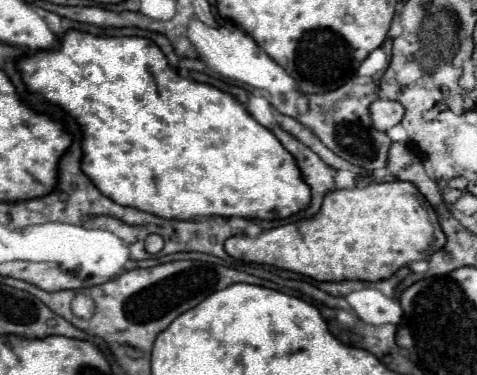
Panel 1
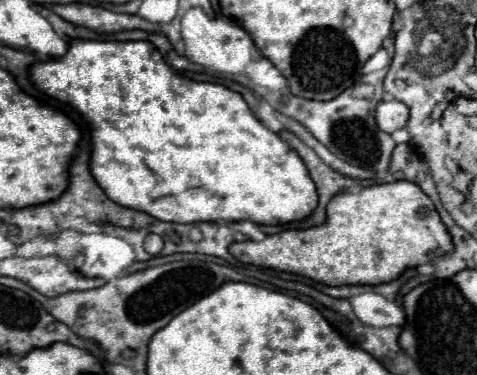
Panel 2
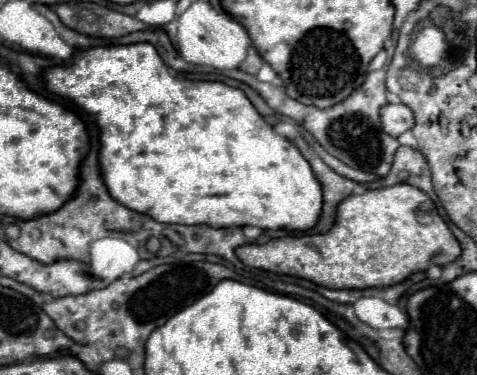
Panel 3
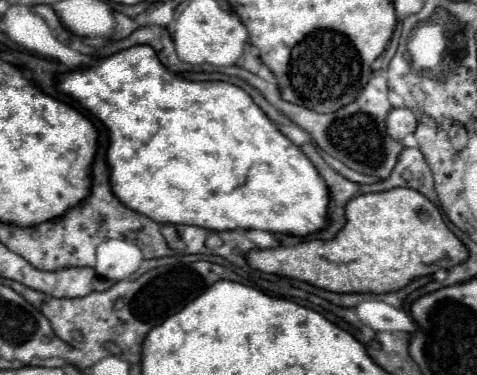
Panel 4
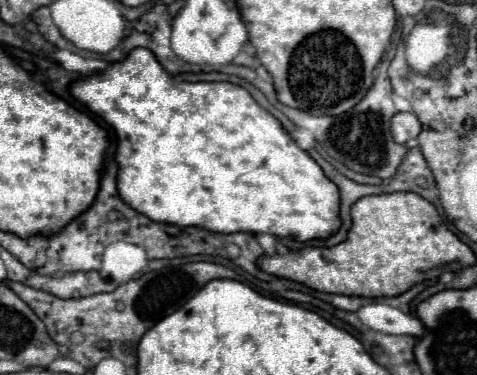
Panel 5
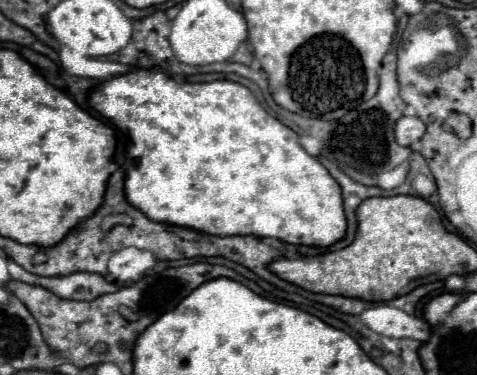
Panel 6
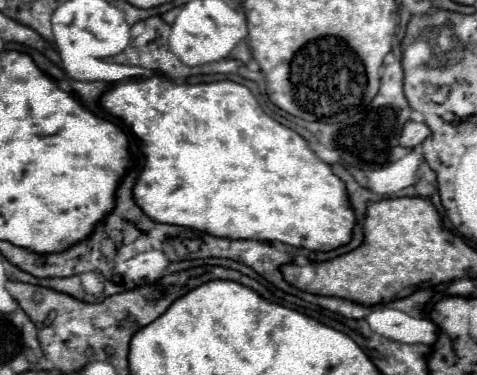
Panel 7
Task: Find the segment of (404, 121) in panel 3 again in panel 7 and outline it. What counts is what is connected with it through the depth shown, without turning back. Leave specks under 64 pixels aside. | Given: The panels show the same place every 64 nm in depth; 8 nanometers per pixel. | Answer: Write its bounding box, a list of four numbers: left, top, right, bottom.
[400,120,430,148]

